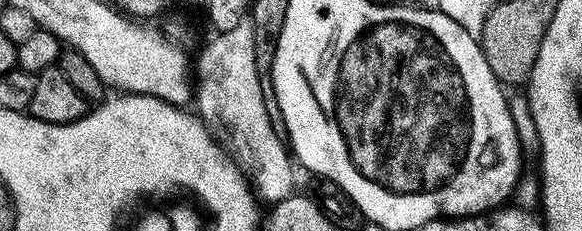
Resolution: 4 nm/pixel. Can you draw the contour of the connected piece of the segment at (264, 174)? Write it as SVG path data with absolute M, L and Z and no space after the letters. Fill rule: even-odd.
M250 20L237 23L237 27L229 31L211 35L199 58L196 61L194 58L193 77L197 82L193 89L193 105L198 116L239 166L252 190L267 203L292 196L294 189L291 188L295 185L295 173L291 170L293 157L276 122L265 111Z

